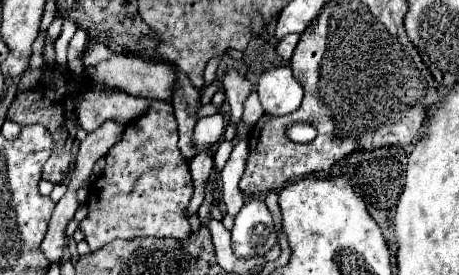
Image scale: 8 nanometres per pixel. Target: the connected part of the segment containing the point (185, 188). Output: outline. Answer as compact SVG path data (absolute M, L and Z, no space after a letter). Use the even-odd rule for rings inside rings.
M151 101L149 111L127 125L123 139L109 149L105 161L103 175L89 189L89 215L79 223L91 251L101 249L113 239L187 239L191 235L185 209L193 195L193 179L189 165L185 165L177 149L177 121L169 103ZM169 189L173 189L173 201L169 201Z

